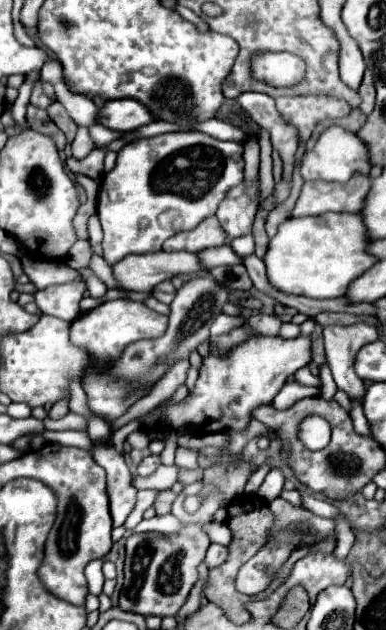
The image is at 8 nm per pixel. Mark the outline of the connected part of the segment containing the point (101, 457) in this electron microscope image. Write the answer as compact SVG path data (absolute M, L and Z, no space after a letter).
M113 441L93 443L91 455L107 471L107 493L109 493L113 527L119 527L125 523L137 501L137 489L131 485L129 467L123 455L113 445Z

